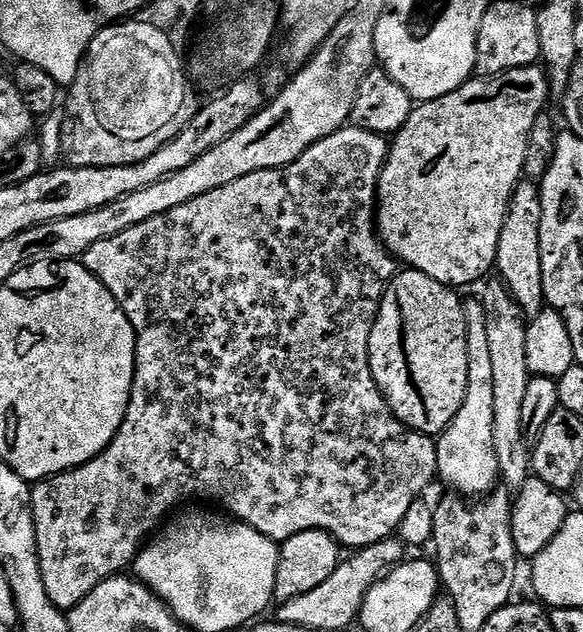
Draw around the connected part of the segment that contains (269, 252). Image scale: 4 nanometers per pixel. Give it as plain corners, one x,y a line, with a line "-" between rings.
351,125
343,127
338,133
326,137
322,141
318,141
310,149
306,149
306,153
302,153
302,157
298,157
298,161
294,161
288,167
266,169
258,173
250,173
246,177
238,177
238,181
230,181
230,185
222,185
222,189
202,193
202,197
194,197
194,201
186,201
186,205
178,205
178,209
170,209
170,213
150,217
150,221
142,221
142,225
134,225
134,229
126,229
126,233
118,233
118,237
106,237
106,241
98,241
98,245
90,245
90,249
86,249
82,260
84,268
102,286
110,289
114,301
118,301
122,313
126,313
130,325
136,331
136,372
134,373
130,405
126,409
126,417
122,421
114,441
110,441
108,448
102,454
95,455
93,459
86,461
81,467
76,467
72,471
64,471
61,475
53,475
51,479
42,479
32,487
32,517
34,519
34,529
36,530
36,549
38,551
38,561
40,562
42,585
46,587
46,593
50,595
50,601
54,601
54,605
59,607
61,611
65,613
71,611
104,579
110,579
114,575
121,574
125,570
124,566
127,563
129,566
135,560
141,547
148,542
153,532
165,522
166,517
171,516
181,506
179,503
183,499
192,499
197,495
198,498
205,499
208,503
217,503
220,506
217,508
223,509
231,518
250,525
254,529
258,529
258,533
277,541
286,540
298,533
306,533
307,531
324,531
332,536
340,544
341,548
359,549
374,545
383,539
393,538
399,532
402,517
406,517
410,505
414,505
414,501
425,494
424,490
431,485
432,479
434,483
437,478
436,439
430,435
419,435
417,431
410,430
397,419
392,410
388,408
384,395
374,381
372,370
370,369
370,357
368,356
370,333
376,320
376,314
380,311
380,302
384,300
388,286
391,285
398,271
397,260
388,254
388,248
380,242
374,222
378,202
376,186
380,180
384,163
388,159
389,146
389,140
385,136
375,135

